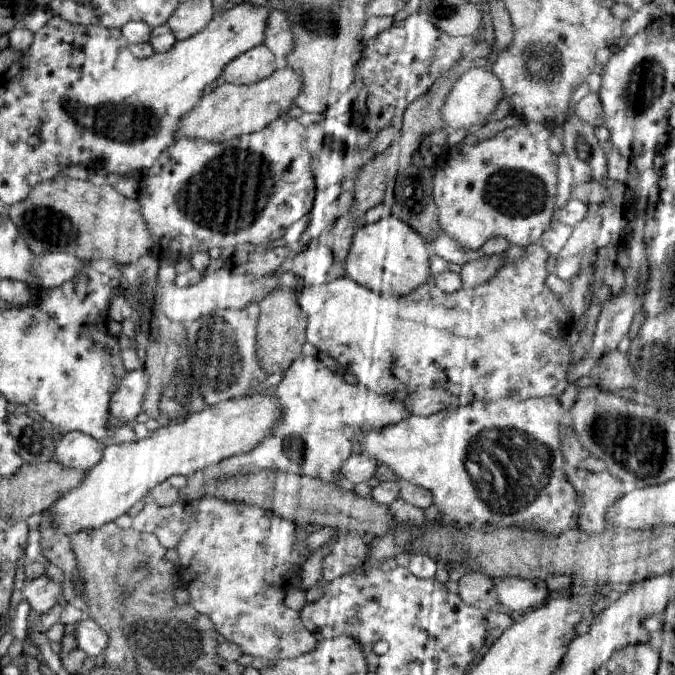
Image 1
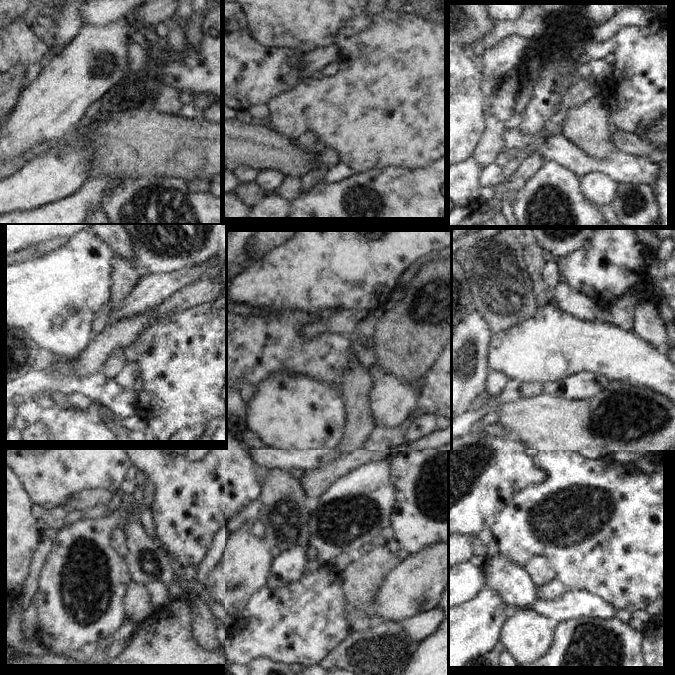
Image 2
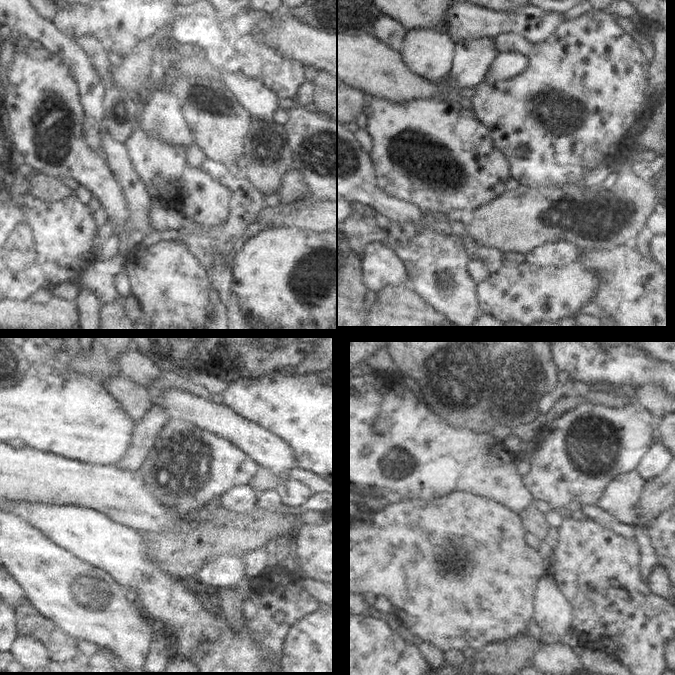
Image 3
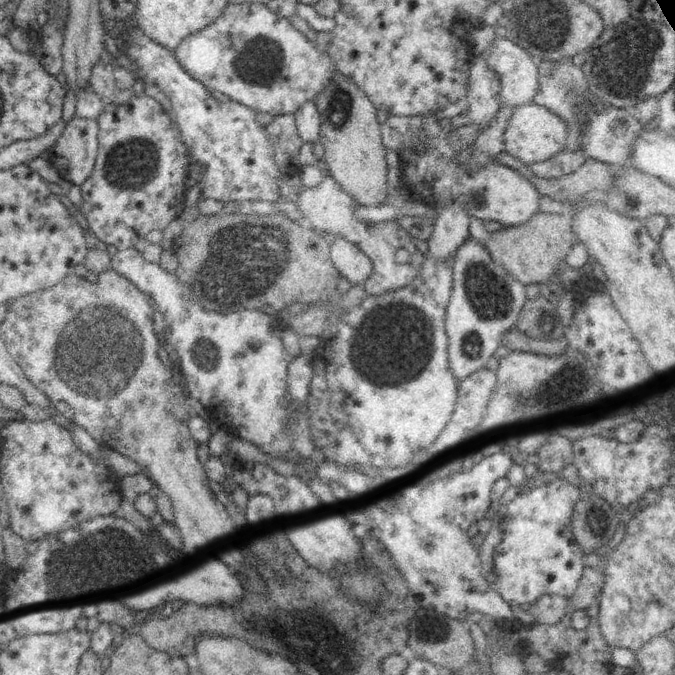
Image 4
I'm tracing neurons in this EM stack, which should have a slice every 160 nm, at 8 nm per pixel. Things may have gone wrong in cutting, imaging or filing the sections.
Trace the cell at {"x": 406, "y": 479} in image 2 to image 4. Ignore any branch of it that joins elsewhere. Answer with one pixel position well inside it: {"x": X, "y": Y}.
{"x": 433, "y": 171}

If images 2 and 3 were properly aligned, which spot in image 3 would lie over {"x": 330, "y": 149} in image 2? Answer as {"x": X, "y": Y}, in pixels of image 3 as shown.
{"x": 370, "y": 520}

